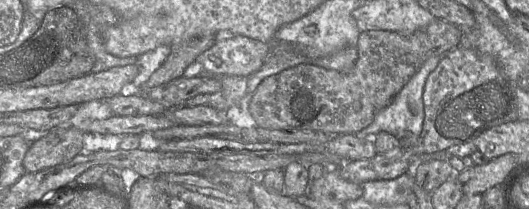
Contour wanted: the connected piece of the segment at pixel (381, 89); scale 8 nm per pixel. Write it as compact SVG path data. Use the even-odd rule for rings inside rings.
M435 19L428 26L410 34L386 30L360 32L358 57L354 68L343 73L326 69L313 63L302 63L265 78L251 96L249 111L256 127L271 130L317 130L328 135L358 134L369 126L376 114L388 106L394 97L432 56L445 55L459 46L464 30L442 20Z

